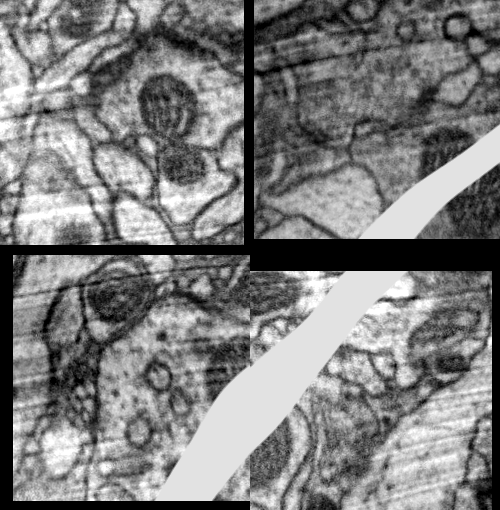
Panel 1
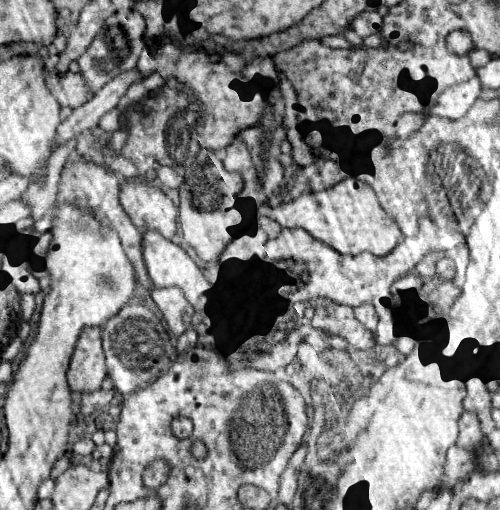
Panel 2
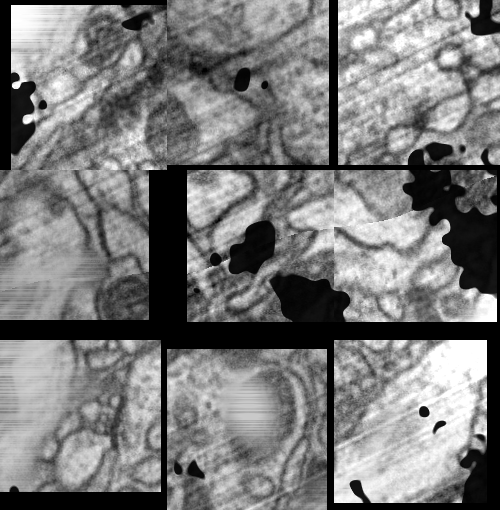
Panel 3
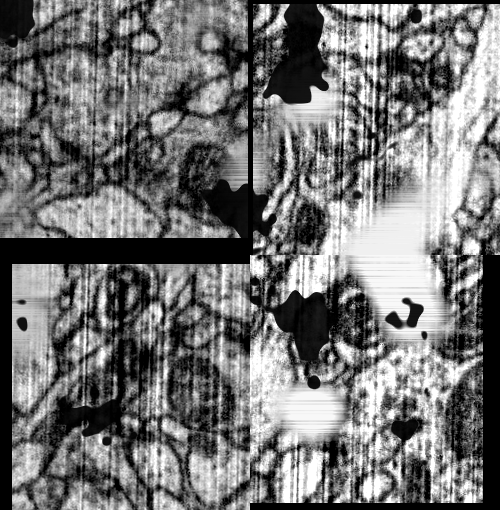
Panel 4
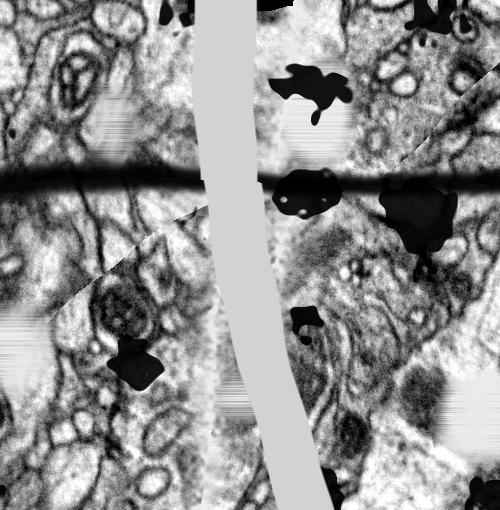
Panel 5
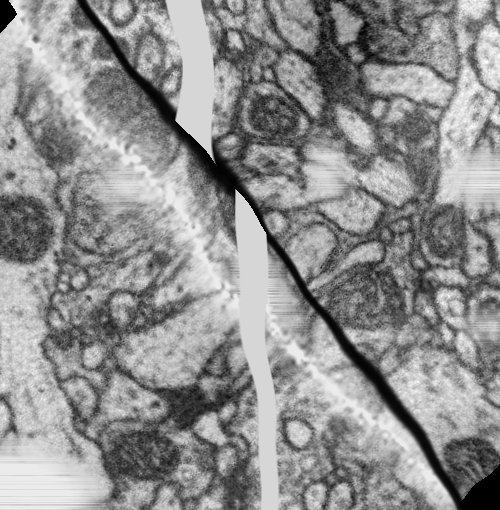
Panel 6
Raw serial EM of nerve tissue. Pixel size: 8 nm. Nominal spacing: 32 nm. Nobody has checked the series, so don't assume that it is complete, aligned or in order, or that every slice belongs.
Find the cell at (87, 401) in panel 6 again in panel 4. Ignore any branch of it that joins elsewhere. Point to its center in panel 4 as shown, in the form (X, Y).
(466, 39)

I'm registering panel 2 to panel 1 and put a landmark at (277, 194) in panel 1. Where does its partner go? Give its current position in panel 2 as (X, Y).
(276, 205)

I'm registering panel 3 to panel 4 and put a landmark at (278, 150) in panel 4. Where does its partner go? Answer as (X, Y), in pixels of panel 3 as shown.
(288, 405)

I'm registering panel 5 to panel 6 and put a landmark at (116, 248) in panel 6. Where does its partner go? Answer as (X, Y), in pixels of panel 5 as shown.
(377, 311)

